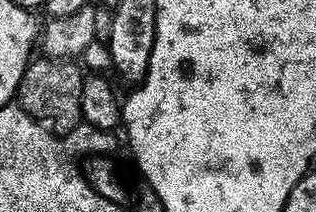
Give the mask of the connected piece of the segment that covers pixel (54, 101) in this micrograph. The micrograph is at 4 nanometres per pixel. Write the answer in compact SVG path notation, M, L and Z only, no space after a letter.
M39 56L28 65L27 71L21 76L17 95L18 105L22 106L23 111L50 134L62 136L72 130L74 126L80 125L83 117L81 88L85 74L84 71L79 71L79 64L75 60Z

